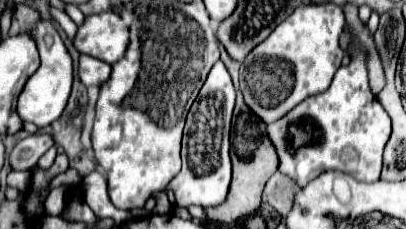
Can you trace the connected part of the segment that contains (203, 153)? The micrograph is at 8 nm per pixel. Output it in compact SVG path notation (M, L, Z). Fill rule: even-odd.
M219 60L197 100L191 106L191 138L187 142L187 170L189 174L177 174L167 186L165 186L165 194L169 198L171 204L175 206L189 206L189 204L197 204L201 208L205 206L217 206L225 200L225 194L229 190L229 178L231 178L231 158L229 158L229 126L231 126L231 114L233 114L233 106L235 106L235 88L231 82L231 76L225 68L225 64ZM203 100L209 100L207 110L197 110L199 104Z

